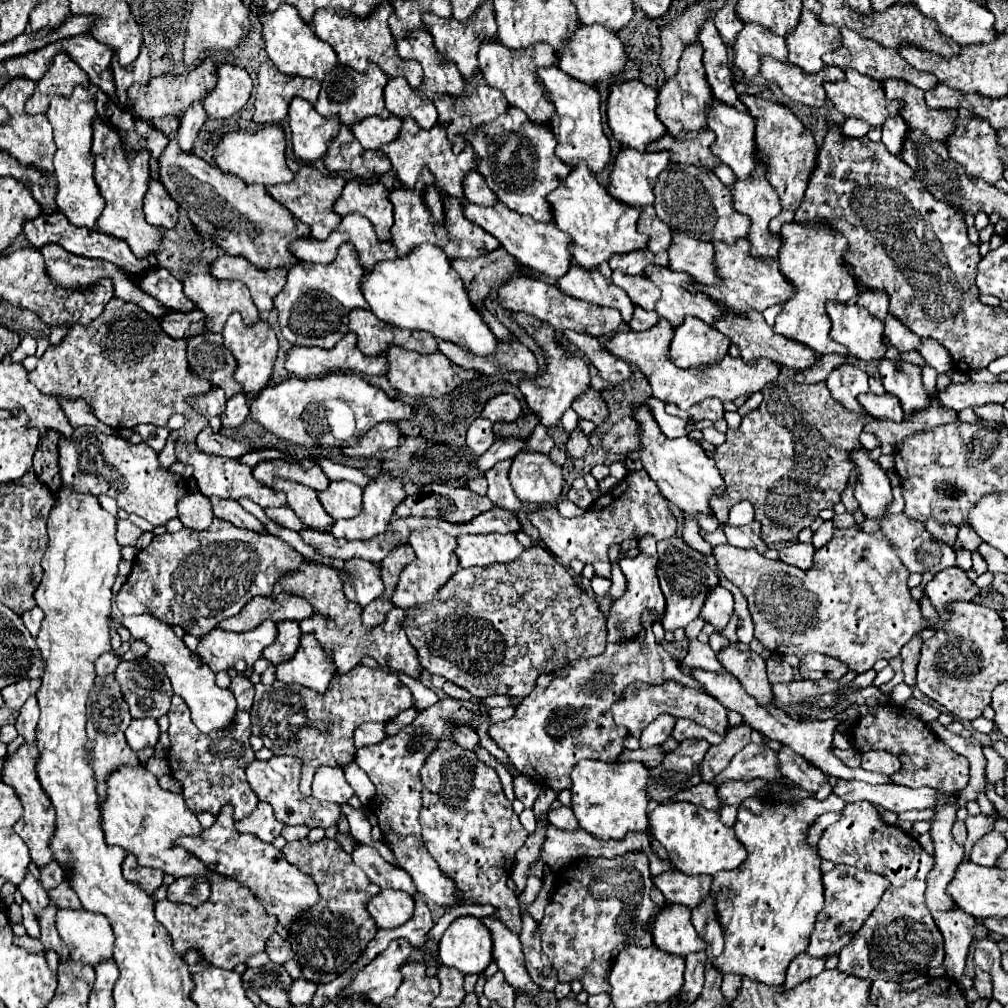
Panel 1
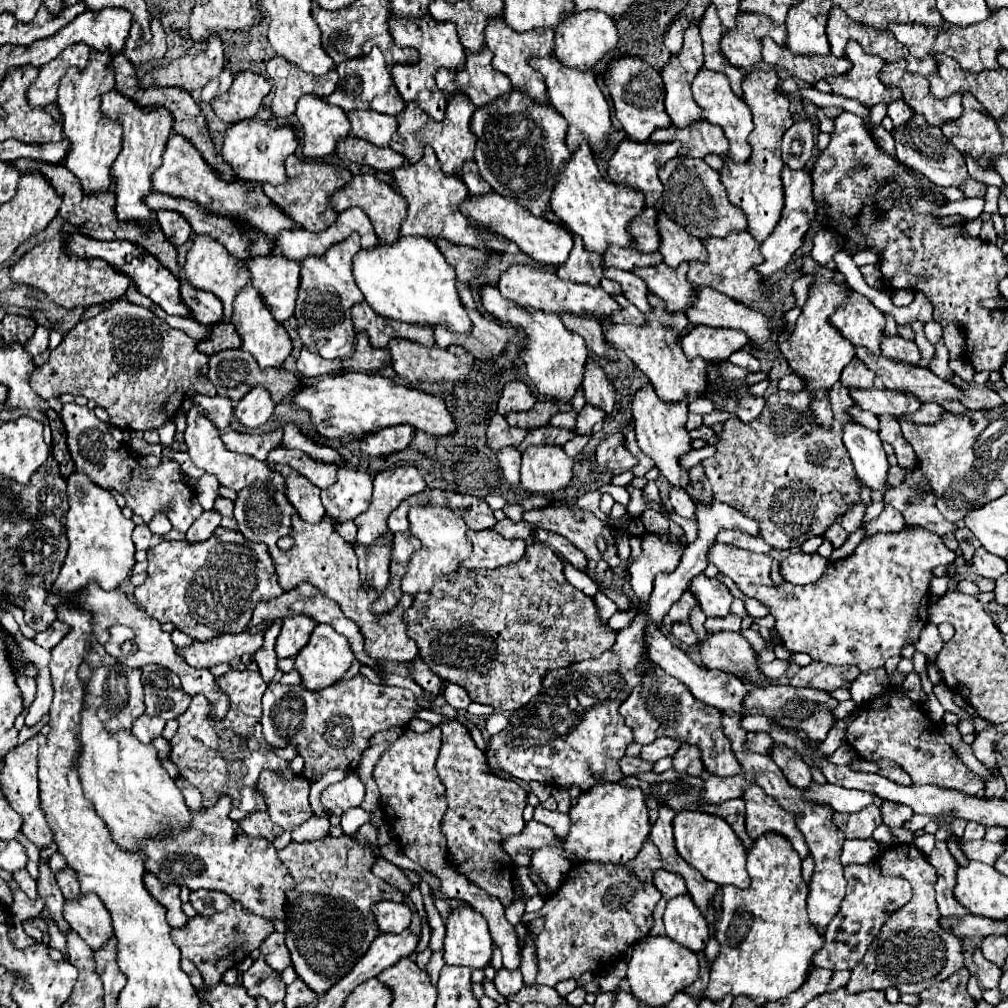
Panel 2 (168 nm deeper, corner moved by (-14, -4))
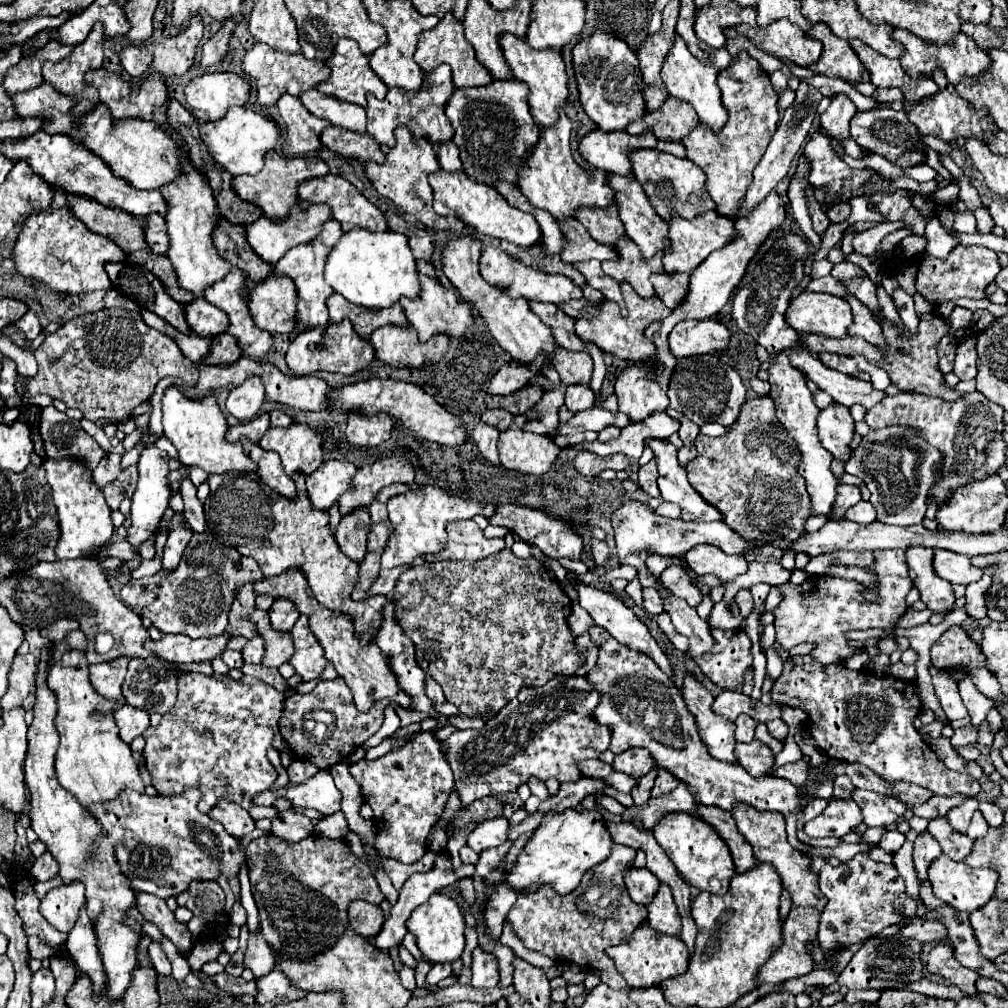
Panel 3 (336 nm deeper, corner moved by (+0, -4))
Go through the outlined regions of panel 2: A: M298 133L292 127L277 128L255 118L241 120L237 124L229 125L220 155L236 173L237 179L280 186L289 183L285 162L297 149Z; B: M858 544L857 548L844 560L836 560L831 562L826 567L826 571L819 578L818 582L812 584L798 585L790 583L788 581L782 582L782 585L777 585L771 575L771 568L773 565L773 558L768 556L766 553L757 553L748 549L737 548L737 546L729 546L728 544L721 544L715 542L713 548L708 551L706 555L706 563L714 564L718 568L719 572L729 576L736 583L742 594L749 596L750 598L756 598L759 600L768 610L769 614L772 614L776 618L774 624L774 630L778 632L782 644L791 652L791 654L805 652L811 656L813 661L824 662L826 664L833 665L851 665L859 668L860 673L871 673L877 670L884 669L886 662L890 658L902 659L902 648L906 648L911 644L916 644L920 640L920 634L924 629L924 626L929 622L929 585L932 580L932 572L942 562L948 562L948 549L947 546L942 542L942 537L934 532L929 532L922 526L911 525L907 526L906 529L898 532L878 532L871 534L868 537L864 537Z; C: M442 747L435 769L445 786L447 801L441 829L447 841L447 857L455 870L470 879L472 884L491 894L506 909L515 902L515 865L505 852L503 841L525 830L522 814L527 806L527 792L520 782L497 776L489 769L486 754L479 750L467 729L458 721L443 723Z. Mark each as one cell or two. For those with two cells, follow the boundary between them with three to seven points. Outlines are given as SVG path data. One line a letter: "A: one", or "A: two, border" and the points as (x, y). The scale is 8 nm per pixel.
A: one
B: one
C: one

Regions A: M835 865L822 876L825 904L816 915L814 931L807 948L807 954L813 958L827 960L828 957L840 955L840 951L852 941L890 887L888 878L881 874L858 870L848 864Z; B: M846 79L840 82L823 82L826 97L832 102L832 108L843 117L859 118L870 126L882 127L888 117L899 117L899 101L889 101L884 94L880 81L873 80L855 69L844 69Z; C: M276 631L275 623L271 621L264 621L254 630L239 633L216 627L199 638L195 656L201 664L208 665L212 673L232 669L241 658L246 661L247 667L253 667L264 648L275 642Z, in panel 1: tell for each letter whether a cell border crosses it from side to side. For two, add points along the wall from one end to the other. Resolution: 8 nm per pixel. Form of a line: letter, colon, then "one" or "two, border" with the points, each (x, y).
A: one
B: one
C: one

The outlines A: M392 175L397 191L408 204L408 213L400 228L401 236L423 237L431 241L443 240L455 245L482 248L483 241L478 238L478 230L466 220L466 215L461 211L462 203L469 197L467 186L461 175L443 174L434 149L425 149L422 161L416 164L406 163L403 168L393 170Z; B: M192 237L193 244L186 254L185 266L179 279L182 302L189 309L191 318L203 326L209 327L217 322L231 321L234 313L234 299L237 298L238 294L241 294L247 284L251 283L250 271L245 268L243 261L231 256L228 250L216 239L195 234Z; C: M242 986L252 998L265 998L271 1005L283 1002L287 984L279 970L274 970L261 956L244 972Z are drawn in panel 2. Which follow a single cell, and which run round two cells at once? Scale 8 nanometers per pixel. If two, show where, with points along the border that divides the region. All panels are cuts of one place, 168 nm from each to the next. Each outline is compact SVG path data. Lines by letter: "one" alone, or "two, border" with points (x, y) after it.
A: one
B: two, border (180, 277), (184, 278), (194, 288), (211, 292), (222, 304), (223, 320)
C: one

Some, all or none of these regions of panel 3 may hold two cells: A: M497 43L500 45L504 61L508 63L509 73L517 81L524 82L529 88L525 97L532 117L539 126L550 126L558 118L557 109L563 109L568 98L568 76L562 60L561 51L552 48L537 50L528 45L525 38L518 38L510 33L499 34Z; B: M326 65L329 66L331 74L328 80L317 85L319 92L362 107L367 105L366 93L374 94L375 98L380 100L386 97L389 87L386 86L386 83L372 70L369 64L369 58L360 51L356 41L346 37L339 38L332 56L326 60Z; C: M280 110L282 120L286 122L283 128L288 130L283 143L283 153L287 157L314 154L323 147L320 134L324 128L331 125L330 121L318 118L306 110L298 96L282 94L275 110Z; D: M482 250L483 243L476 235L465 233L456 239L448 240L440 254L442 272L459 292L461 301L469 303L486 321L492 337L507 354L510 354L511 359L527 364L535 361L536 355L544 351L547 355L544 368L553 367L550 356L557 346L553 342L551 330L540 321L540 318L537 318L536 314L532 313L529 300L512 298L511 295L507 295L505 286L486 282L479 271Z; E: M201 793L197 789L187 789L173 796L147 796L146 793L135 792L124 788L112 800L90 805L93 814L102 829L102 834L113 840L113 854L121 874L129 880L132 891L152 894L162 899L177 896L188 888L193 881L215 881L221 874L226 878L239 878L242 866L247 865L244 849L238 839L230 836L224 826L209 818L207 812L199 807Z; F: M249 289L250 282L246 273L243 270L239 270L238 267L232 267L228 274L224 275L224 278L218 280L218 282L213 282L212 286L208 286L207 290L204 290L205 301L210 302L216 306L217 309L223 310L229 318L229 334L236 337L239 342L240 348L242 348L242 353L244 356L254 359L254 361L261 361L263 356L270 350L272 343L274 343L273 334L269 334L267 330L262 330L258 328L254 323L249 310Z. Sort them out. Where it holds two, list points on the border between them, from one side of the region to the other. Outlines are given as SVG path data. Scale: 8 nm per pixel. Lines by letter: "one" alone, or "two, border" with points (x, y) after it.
A: one
B: one
C: one
D: one
E: one
F: one

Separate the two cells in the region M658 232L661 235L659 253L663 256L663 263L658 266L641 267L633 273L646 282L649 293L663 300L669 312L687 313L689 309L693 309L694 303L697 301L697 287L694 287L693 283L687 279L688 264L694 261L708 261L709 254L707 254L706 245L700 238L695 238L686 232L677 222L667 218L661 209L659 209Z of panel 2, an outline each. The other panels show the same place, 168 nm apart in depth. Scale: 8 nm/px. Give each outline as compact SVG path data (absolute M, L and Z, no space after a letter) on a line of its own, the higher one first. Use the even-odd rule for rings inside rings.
M659 209L658 232L661 235L659 253L663 256L663 263L670 269L689 264L689 262L707 262L706 245L700 238L695 238L686 232L677 222L667 218L666 214Z
M665 263L633 271L646 282L649 293L661 298L671 313L687 313L697 301L697 287L687 279L688 264L670 269Z

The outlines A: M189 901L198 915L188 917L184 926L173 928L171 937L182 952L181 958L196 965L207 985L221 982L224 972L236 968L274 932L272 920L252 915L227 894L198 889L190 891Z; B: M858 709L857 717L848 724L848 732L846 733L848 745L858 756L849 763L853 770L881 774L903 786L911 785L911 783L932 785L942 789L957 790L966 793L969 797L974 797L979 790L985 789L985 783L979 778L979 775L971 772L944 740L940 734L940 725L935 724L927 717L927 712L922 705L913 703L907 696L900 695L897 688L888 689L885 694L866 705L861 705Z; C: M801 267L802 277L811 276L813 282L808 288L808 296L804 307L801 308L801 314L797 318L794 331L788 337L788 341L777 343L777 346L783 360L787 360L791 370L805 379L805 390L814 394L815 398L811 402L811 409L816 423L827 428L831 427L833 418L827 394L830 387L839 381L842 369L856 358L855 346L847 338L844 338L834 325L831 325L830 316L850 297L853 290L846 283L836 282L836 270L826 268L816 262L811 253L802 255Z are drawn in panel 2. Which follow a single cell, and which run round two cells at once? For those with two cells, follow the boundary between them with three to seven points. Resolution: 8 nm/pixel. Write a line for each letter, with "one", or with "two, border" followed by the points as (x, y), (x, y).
A: two, border (233, 903), (230, 903), (216, 914), (198, 915)
B: two, border (857, 757), (868, 760), (881, 758), (893, 760), (906, 772), (911, 782)
C: one

